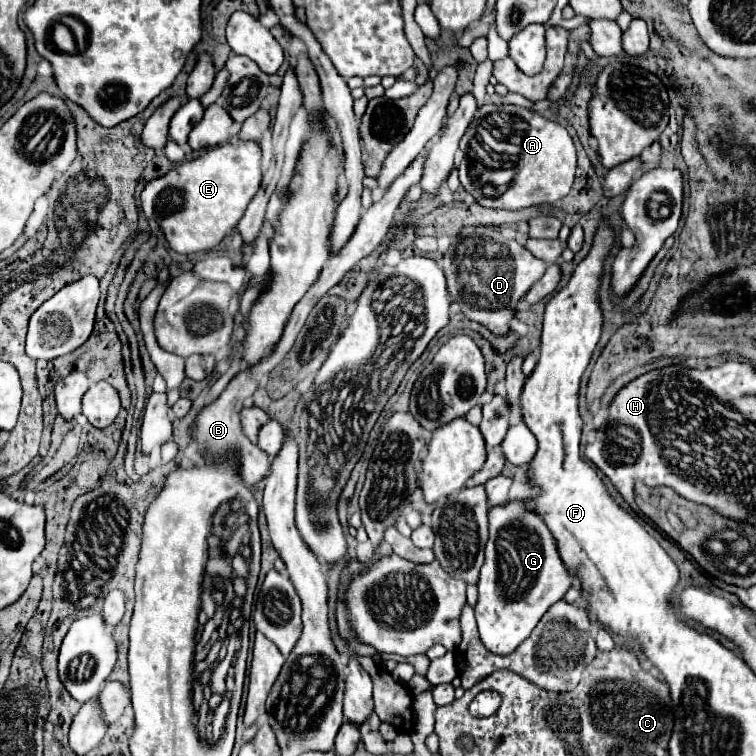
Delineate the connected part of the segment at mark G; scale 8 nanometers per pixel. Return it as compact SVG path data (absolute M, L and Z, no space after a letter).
M509 502L501 504L489 510L489 542L485 548L485 564L481 568L479 576L479 600L475 606L475 618L479 624L479 636L485 648L497 656L511 654L537 626L541 616L547 612L547 608L555 602L559 602L565 592L569 590L573 578L567 574L557 550L555 542L551 542L551 532L523 502Z

